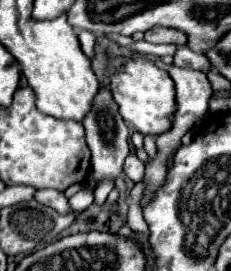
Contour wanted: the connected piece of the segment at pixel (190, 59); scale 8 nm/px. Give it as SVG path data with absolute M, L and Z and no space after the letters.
M180 46L178 48L178 52L174 54L174 64L182 66L182 68L196 68L196 70L202 70L202 72L210 70L208 58L192 52L188 46Z

